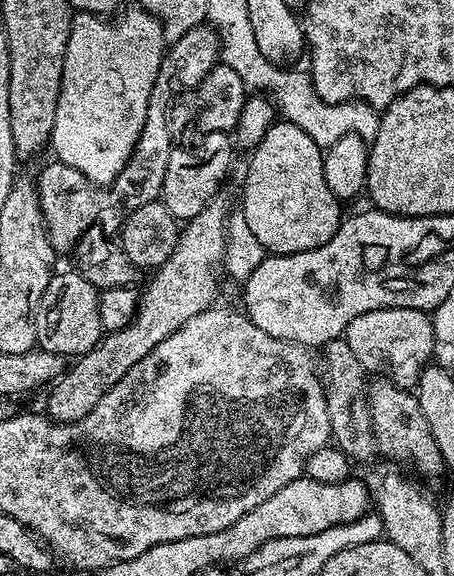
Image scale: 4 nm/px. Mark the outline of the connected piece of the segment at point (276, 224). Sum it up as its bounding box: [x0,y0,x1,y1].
[241,119,344,254]

